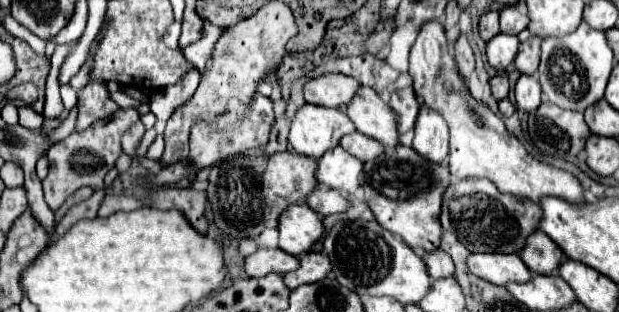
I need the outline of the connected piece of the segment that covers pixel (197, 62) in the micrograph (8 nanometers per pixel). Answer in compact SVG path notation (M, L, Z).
M203 18L203 36L197 40L197 42L193 42L193 44L189 44L189 46L185 46L183 48L183 54L185 54L185 58L187 58L187 62L193 62L193 66L197 66L201 72L205 70L205 66L209 64L209 58L211 58L211 52L213 52L213 44L217 42L217 38L221 36L221 30L219 30L219 26L215 26L215 24L211 24L207 18Z

